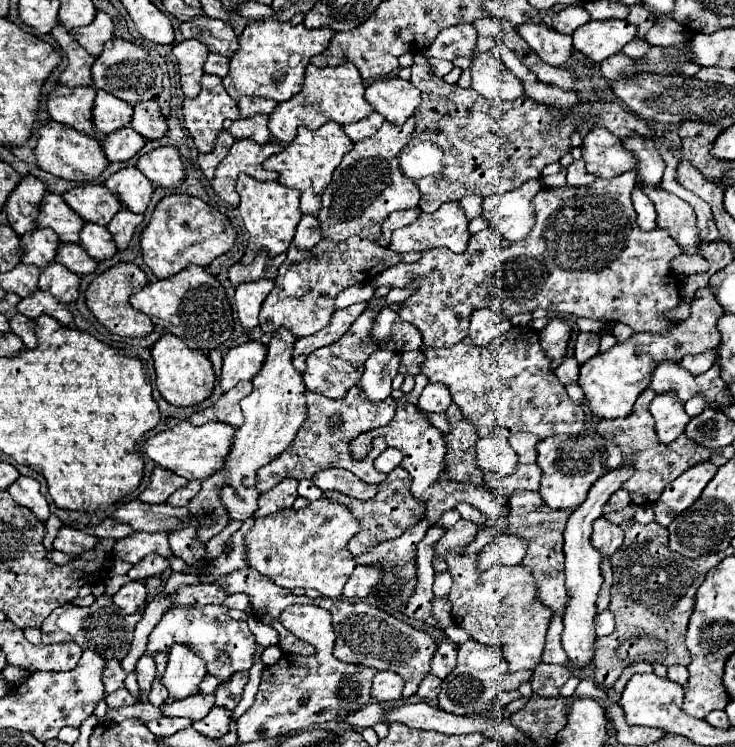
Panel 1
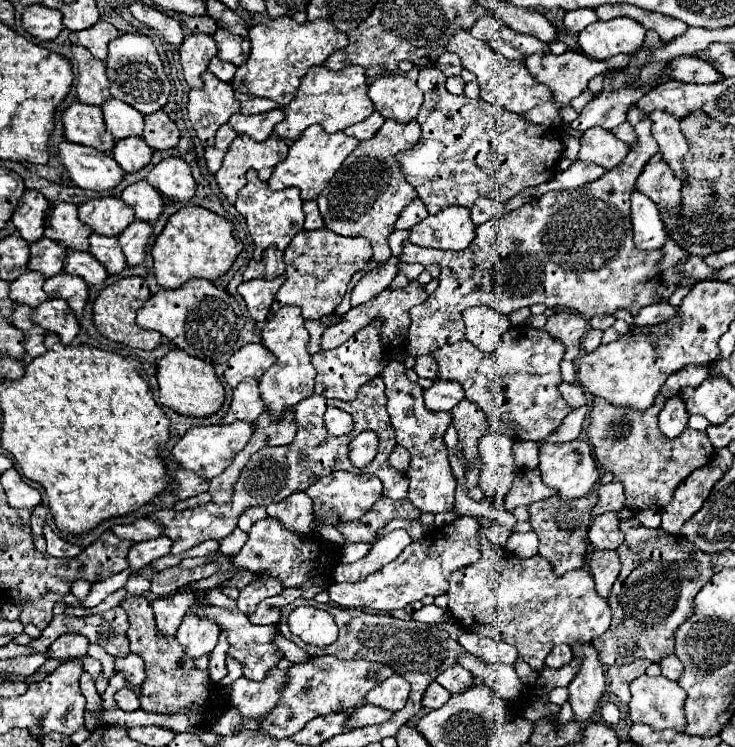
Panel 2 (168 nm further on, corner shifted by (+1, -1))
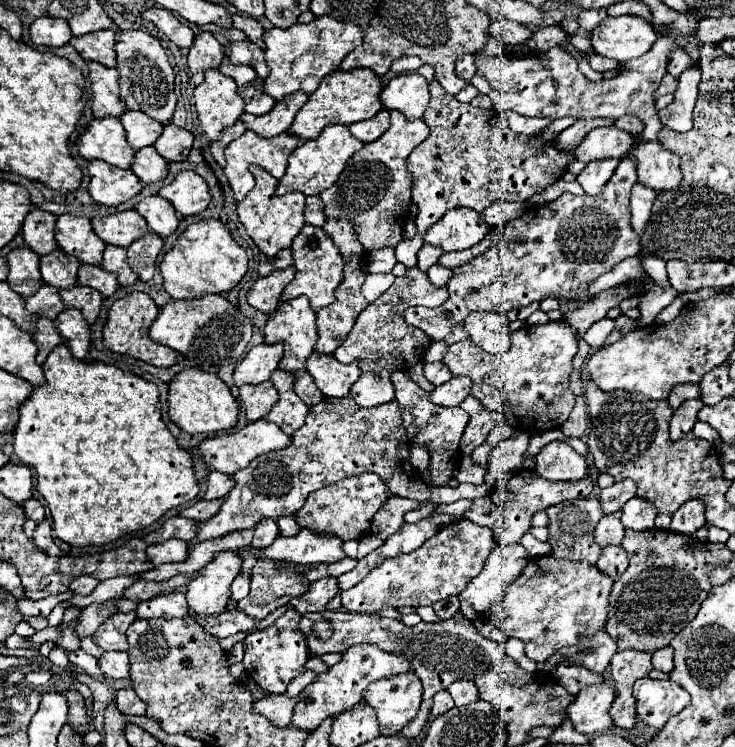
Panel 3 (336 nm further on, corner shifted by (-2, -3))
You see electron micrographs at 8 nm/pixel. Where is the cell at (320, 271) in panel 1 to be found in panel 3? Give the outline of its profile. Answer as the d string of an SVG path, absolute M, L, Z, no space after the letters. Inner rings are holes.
M304 225L292 243L292 257L294 257L296 277L282 291L282 301L290 301L300 295L306 295L310 299L312 311L320 311L322 307L328 307L330 303L334 303L334 293L336 293L338 285L344 281L346 259L340 253L340 249L334 245L330 235L326 235L324 229Z

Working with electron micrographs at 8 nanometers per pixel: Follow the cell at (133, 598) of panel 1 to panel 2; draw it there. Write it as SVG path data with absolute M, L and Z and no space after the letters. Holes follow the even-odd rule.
M129 597L121 603L123 609L127 609L129 615L129 647L131 653L139 655L145 661L145 681L139 687L139 701L141 709L149 713L193 713L197 711L201 715L199 727L205 729L215 721L215 717L223 711L229 709L229 697L225 689L217 683L211 681L209 671L199 671L195 667L195 661L183 653L183 647L175 637L163 637L155 629L155 617L153 609L147 603L145 597Z

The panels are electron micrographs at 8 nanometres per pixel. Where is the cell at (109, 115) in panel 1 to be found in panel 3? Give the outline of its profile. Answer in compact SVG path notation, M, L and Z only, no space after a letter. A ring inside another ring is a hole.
M130 109L124 111L120 115L120 123L122 123L122 127L126 131L126 139L134 151L138 151L146 145L152 145L158 139L158 135L162 133L162 123L150 119L142 111L130 111Z

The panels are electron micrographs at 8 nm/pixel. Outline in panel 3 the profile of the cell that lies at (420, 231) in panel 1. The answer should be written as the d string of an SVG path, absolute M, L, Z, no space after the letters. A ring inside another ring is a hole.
M460 207L448 211L438 223L434 223L426 231L424 243L442 251L462 251L480 243L488 231L490 227L482 219L482 213Z

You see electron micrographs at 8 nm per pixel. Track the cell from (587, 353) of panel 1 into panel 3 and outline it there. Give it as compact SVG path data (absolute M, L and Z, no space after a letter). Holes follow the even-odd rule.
M604 317L604 319L600 319L598 323L594 323L594 325L586 331L584 341L596 351L596 349L600 349L600 347L604 345L604 341L606 341L606 337L612 333L612 329L614 329L614 321Z

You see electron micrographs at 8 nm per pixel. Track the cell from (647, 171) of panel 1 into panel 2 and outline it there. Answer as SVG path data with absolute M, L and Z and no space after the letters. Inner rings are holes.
M625 121L625 123L617 125L617 127L613 129L613 135L615 135L617 139L625 141L627 145L633 145L633 143L637 141L637 135L635 135L635 131L633 131L633 125L631 125L629 121Z

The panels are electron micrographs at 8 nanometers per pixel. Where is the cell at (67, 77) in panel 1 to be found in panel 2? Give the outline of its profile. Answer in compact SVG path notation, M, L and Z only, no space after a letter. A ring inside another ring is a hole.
M73 47L77 61L77 99L87 105L103 105L111 97L109 81L105 75L105 61L95 59L85 47Z

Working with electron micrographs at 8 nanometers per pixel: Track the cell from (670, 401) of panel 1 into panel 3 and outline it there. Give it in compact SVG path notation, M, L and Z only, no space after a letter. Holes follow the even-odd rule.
M698 399L698 401L686 401L682 403L672 419L670 419L670 439L674 441L680 441L688 431L692 431L694 423L696 423L696 415L698 411L704 407L704 403Z

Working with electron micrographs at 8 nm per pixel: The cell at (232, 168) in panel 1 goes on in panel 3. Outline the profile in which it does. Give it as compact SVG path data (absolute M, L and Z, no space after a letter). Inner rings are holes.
M246 131L242 137L238 137L236 141L232 141L228 147L226 147L226 167L224 167L224 175L234 191L234 197L236 201L242 201L246 197L246 193L252 189L252 175L248 171L248 167L254 163L254 165L260 165L262 169L266 169L272 177L280 179L288 167L288 157L290 153L298 147L298 137L294 137L292 133L280 133L276 137L270 137L270 139L264 139L264 137L258 137L256 133L252 131Z

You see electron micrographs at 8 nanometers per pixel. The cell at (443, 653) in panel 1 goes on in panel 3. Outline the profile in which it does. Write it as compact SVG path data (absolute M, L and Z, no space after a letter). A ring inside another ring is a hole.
M458 679L454 683L448 685L448 693L452 695L456 707L462 707L462 705L468 705L468 703L474 703L478 701L478 687L468 681L468 679Z

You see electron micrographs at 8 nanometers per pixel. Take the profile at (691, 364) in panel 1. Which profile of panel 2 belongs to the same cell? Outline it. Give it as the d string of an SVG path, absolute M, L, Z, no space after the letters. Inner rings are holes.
M689 365L689 367L673 373L673 375L665 381L661 393L663 393L665 399L671 399L671 397L679 395L681 389L685 389L685 387L699 387L705 379L707 379L707 367Z

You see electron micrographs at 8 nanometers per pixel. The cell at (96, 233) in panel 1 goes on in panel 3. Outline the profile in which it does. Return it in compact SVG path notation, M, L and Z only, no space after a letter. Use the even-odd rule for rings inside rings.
M106 245L104 249L104 259L102 259L102 267L110 273L114 273L118 277L120 285L132 285L138 275L130 269L128 261L126 261L126 249L124 247L114 247L114 245Z

